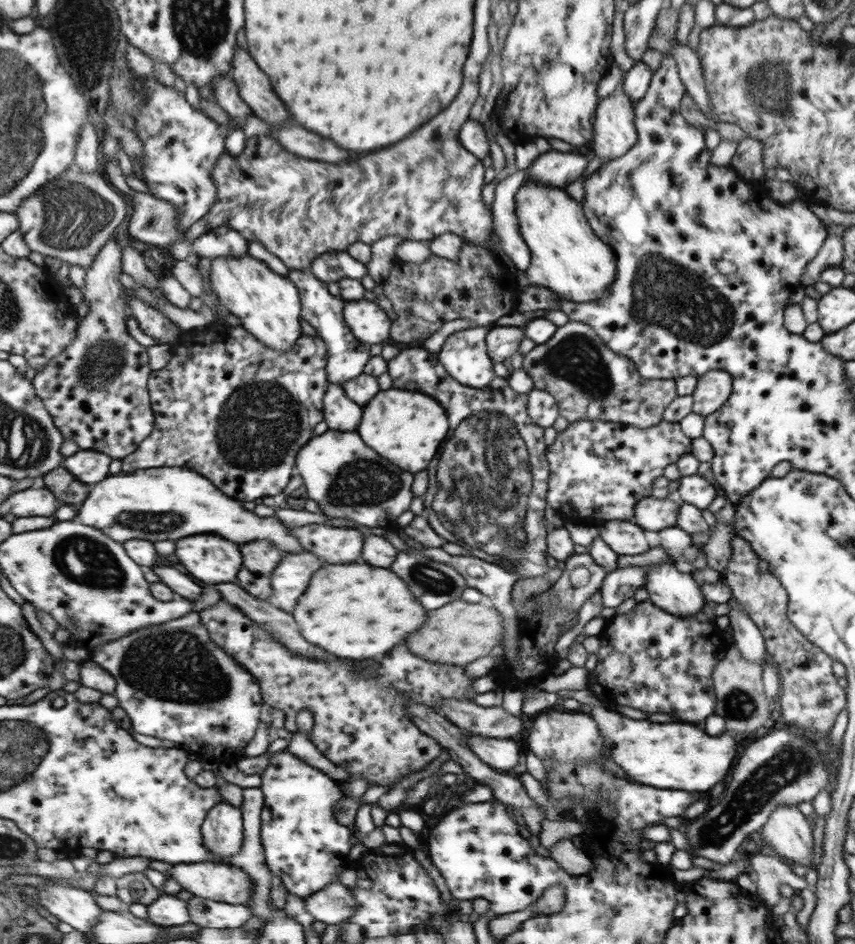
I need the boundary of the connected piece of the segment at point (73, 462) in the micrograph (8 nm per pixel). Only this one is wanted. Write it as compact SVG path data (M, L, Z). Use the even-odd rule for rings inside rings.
M82 449L78 454L65 459L65 467L69 468L78 477L78 480L96 484L111 475L110 466L114 459L106 452Z

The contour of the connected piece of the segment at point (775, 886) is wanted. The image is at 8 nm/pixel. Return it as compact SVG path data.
M754 855L750 858L750 862L756 874L757 895L766 900L766 904L771 907L776 907L780 902L782 884L800 890L814 886L807 883L805 877L796 875L778 855Z

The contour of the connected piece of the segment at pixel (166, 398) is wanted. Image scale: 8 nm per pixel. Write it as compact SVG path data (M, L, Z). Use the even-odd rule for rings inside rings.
M213 322L210 326L203 329L193 329L191 331L184 331L180 334L178 342L186 344L186 340L198 340L199 336L206 336L206 332L228 332L228 336L214 340L212 344L194 344L192 350L188 350L188 346L182 346L175 351L174 358L170 364L159 371L153 371L153 375L149 384L151 388L151 397L153 400L153 409L157 413L157 428L152 436L149 436L141 447L134 452L133 455L127 456L122 460L123 472L136 472L143 468L162 468L162 467L186 467L194 472L202 473L204 476L210 477L217 485L226 492L227 495L235 497L243 502L250 500L258 500L260 497L272 495L279 499L282 492L290 486L292 478L298 472L298 454L300 451L317 436L314 433L316 426L322 424L326 420L325 398L331 385L329 375L329 345L318 334L315 337L304 335L295 348L290 350L276 350L270 348L268 344L264 344L254 333L250 333L243 326L234 327L230 330L230 325L225 322Z

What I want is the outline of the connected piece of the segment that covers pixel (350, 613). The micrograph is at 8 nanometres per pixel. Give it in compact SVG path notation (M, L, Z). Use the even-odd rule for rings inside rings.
M330 564L328 568L322 568L318 576L314 576L314 588L310 588L306 598L302 598L302 604L298 604L296 620L312 644L318 644L342 658L364 660L386 654L390 648L402 642L406 634L420 628L426 622L426 610L410 594L406 584L390 570L368 564Z

